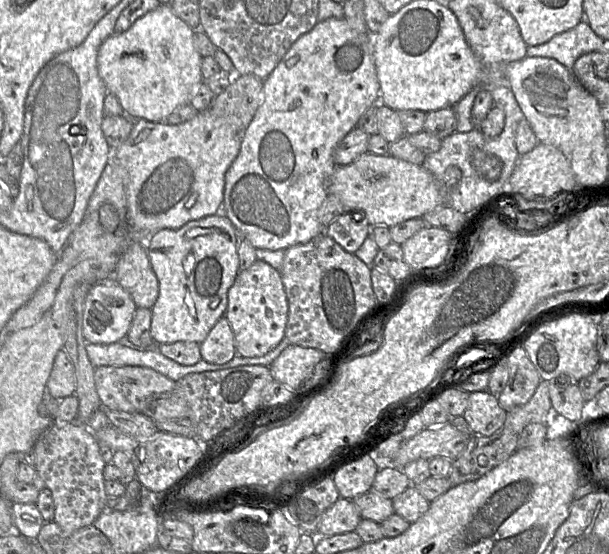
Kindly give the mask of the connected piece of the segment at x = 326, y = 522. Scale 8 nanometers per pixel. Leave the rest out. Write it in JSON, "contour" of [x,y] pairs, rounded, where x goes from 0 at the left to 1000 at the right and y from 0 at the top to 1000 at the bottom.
{"contour":[[[558,897],[530,926],[521,969],[580,960],[593,937],[591,924],[581,906]]]}

